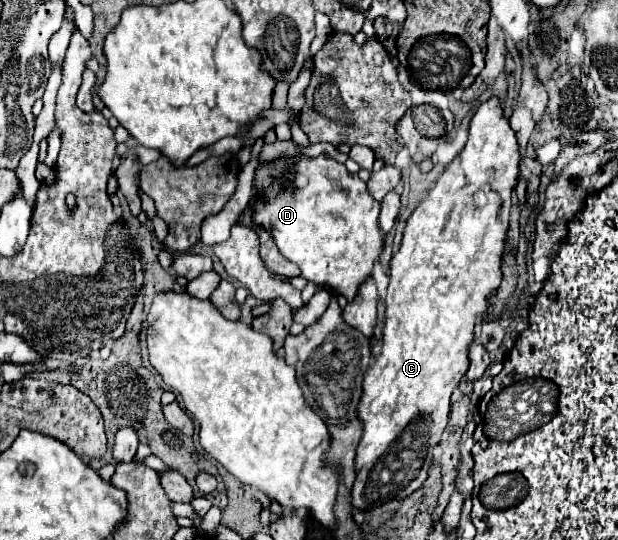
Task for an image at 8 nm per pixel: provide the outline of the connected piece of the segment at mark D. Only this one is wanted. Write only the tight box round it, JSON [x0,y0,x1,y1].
[249,154,383,302]

